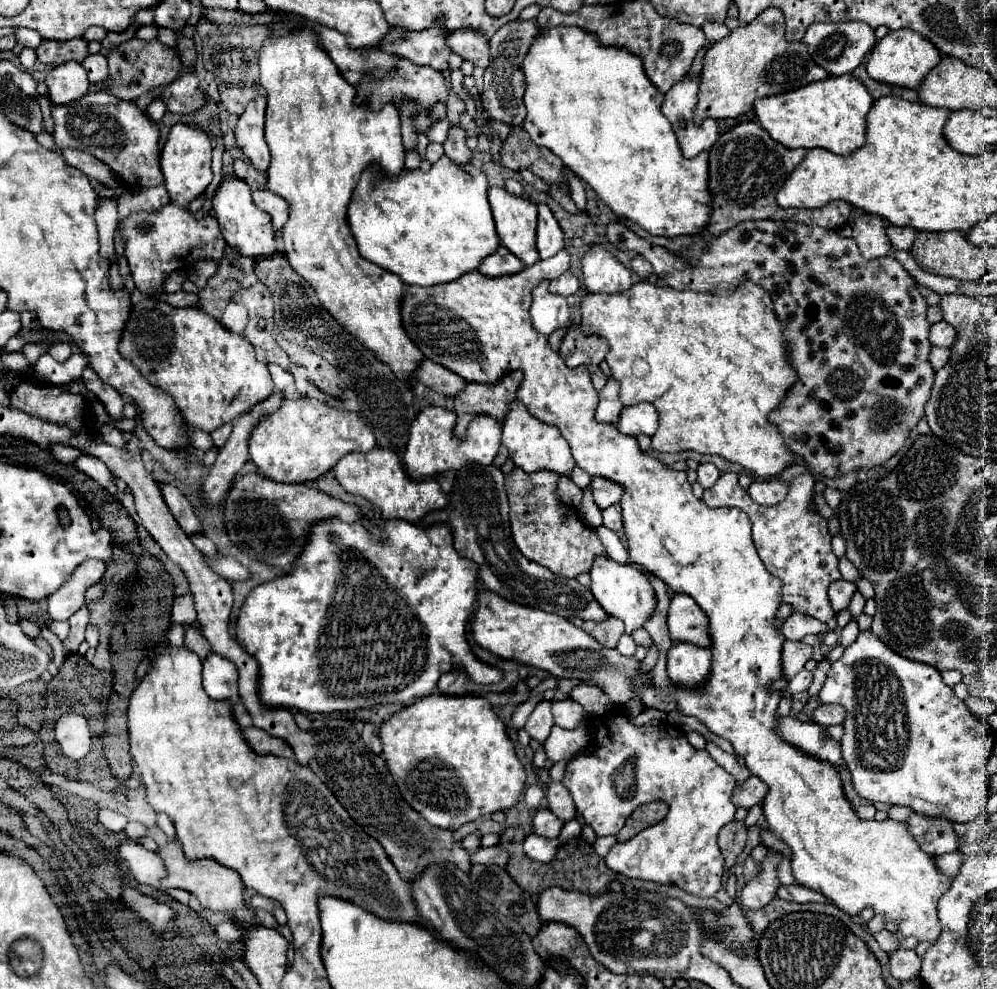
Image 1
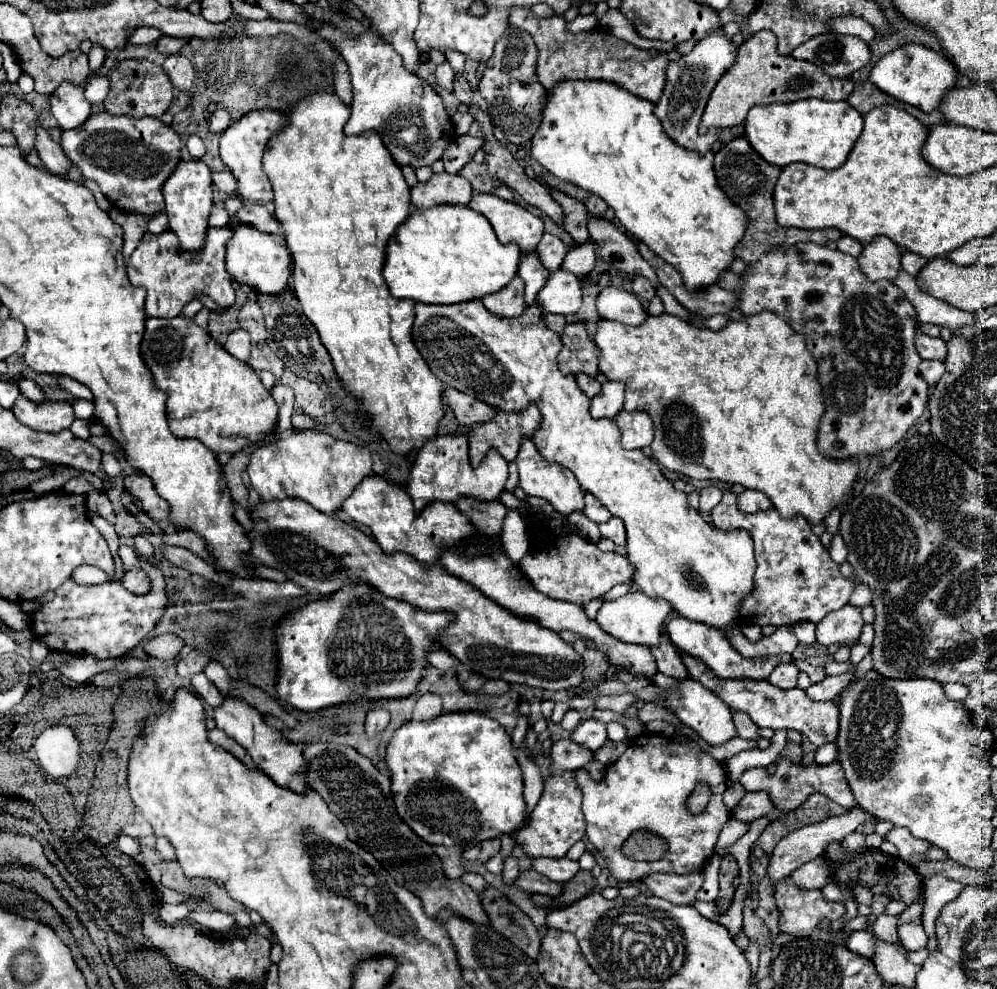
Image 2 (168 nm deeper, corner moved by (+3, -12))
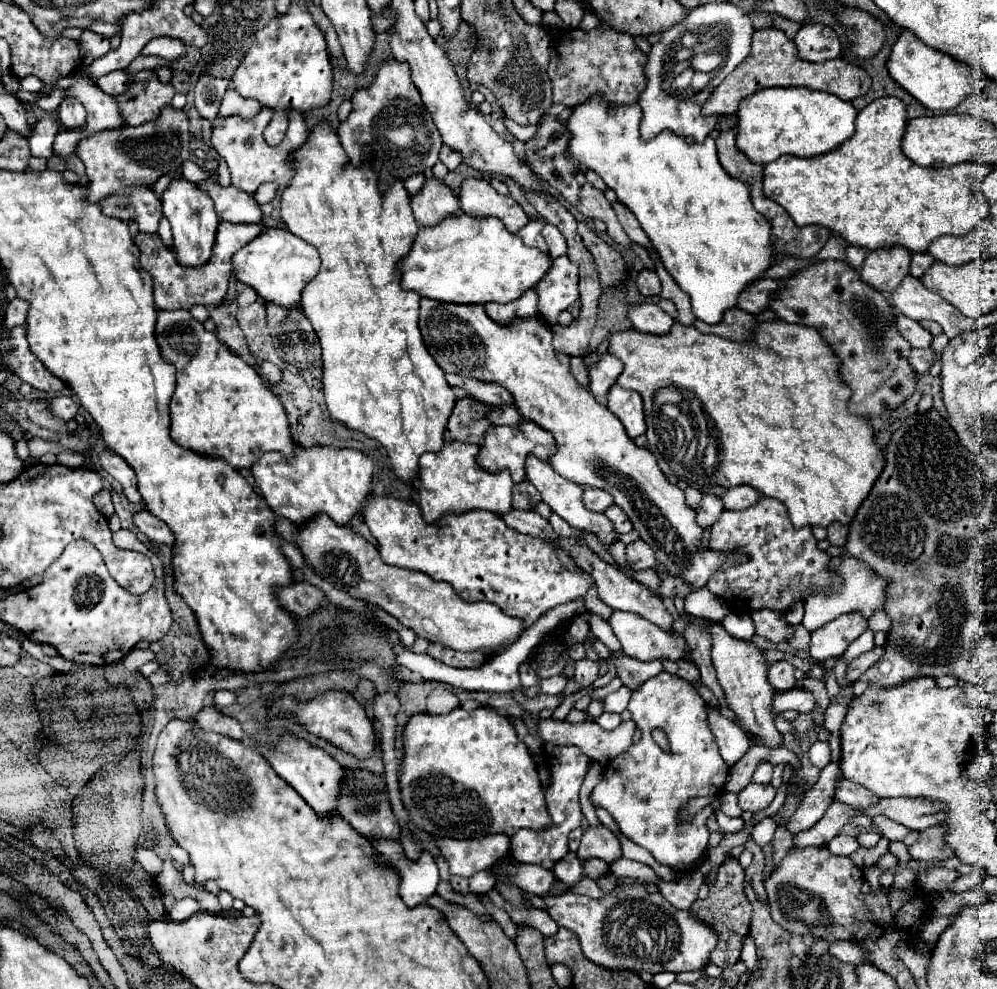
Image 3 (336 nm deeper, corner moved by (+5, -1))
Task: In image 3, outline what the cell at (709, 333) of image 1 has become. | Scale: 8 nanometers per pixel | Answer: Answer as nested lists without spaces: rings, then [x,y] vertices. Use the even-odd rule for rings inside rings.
[[[782,320],[774,322],[762,322],[758,330],[754,332],[754,340],[750,342],[734,342],[734,340],[724,340],[714,334],[702,334],[694,326],[682,326],[674,324],[674,328],[664,334],[664,336],[654,336],[654,334],[644,334],[638,330],[628,330],[628,332],[618,332],[610,336],[610,348],[608,352],[622,360],[624,370],[618,376],[616,384],[626,388],[626,390],[636,390],[642,400],[644,400],[644,414],[646,414],[646,438],[652,448],[656,448],[668,466],[682,478],[700,484],[700,486],[722,486],[722,488],[734,488],[734,486],[752,486],[758,490],[762,496],[770,496],[780,500],[790,516],[790,522],[794,528],[802,526],[822,526],[828,528],[834,522],[840,522],[848,526],[852,518],[856,516],[860,504],[866,500],[870,490],[874,488],[874,482],[882,474],[882,468],[886,464],[886,458],[882,450],[876,444],[876,436],[870,424],[870,418],[866,416],[854,416],[848,412],[848,400],[852,396],[852,390],[840,380],[840,360],[832,352],[830,344],[808,326],[802,324],[788,324]]]

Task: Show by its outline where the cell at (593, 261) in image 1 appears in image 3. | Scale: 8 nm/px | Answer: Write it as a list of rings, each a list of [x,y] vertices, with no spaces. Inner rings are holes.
[[[638,304],[638,306],[630,306],[630,314],[628,318],[632,320],[634,328],[638,332],[648,332],[648,334],[656,334],[662,336],[666,332],[670,332],[670,328],[674,326],[674,318],[668,316],[660,306],[656,304]]]

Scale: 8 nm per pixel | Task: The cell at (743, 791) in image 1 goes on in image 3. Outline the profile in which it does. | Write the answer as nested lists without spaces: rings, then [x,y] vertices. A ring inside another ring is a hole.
[[[748,784],[740,794],[738,794],[738,804],[742,810],[748,812],[758,812],[770,806],[774,800],[776,790],[772,784]]]

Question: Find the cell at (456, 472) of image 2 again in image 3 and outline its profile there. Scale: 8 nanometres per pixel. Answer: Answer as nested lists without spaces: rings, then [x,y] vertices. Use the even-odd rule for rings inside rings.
[[[449,442],[438,454],[424,454],[420,458],[420,476],[418,476],[418,494],[422,516],[428,524],[436,524],[446,514],[462,514],[470,510],[488,510],[498,516],[512,510],[512,488],[514,482],[506,472],[502,476],[490,476],[482,472],[482,480],[475,460],[478,446],[461,442]]]

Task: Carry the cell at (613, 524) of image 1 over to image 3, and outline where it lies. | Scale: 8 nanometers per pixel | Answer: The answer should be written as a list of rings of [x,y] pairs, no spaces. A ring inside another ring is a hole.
[[[612,504],[604,514],[614,522],[614,526],[618,528],[618,532],[622,532],[622,534],[626,534],[626,532],[630,532],[634,528],[632,522],[630,522],[630,518],[616,504]]]

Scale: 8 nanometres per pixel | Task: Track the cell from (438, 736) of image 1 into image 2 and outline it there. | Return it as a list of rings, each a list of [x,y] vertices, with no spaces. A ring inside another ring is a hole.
[[[442,713],[430,721],[408,721],[394,731],[386,747],[386,765],[398,815],[426,843],[444,847],[472,847],[484,839],[512,833],[524,825],[524,783],[506,729],[482,713]]]

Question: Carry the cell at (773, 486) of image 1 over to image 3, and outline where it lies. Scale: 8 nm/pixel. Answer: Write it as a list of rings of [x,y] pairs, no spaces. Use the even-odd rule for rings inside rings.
[[[738,486],[738,488],[726,490],[726,494],[722,496],[722,506],[724,506],[724,510],[746,510],[758,498],[760,498],[760,494],[754,492],[754,488]]]

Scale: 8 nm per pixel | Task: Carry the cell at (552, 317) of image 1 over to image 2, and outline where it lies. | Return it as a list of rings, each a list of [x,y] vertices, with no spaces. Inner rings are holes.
[[[532,253],[532,255],[524,255],[524,257],[522,257],[518,275],[520,275],[520,277],[524,279],[524,283],[526,283],[526,295],[524,295],[526,305],[530,305],[530,307],[540,307],[540,303],[536,301],[536,297],[538,297],[540,289],[546,285],[548,277],[550,277],[550,271],[536,259],[536,253]]]

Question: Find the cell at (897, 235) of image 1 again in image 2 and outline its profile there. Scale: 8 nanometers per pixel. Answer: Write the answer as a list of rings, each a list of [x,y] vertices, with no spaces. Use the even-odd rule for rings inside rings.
[[[912,251],[902,253],[902,269],[908,271],[910,275],[916,275],[920,271],[920,267],[924,267],[924,263],[926,263],[926,257],[922,257],[918,253],[912,253]]]

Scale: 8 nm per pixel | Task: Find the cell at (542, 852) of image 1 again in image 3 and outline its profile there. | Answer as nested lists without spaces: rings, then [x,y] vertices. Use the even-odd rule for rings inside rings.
[[[568,852],[568,854],[564,856],[564,860],[560,860],[560,862],[552,868],[552,872],[554,872],[554,874],[556,874],[556,878],[558,878],[558,880],[562,880],[568,888],[576,886],[576,884],[584,878],[582,862],[576,858],[576,854],[574,854],[574,852]]]

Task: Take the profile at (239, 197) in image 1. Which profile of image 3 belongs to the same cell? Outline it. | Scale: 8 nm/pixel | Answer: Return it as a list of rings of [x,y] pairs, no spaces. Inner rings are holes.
[[[266,228],[262,236],[258,236],[232,256],[232,264],[236,278],[242,284],[254,288],[264,302],[282,308],[300,308],[302,288],[316,276],[320,268],[320,256],[312,244],[296,238],[286,228],[284,230]]]

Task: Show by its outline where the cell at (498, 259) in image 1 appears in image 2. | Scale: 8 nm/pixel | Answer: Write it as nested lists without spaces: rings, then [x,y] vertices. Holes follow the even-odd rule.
[[[516,275],[506,287],[502,287],[496,293],[490,293],[482,299],[484,307],[488,307],[488,311],[502,315],[502,317],[516,317],[520,315],[526,305],[524,305],[524,281]]]

